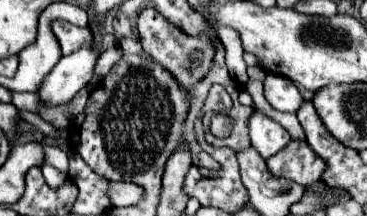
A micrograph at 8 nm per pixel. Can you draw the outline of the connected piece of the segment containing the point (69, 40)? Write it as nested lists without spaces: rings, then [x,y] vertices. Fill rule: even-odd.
[[[54,21],[52,23],[52,31],[56,33],[60,47],[62,47],[62,55],[70,55],[82,47],[90,47],[92,45],[92,31],[82,29],[82,27],[74,27],[66,21]]]

